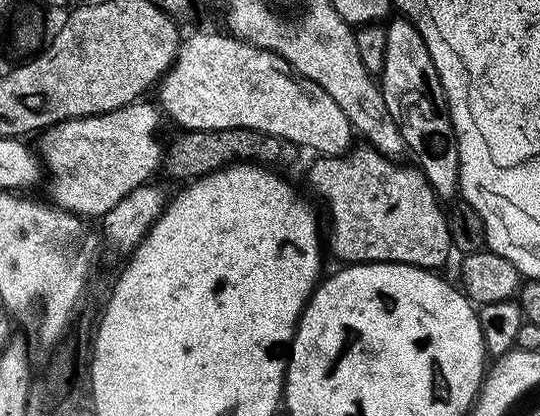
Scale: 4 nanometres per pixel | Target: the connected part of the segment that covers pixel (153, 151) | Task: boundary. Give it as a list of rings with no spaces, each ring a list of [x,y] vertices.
[[[137,101],[122,109],[114,109],[110,113],[91,115],[85,119],[67,119],[49,127],[39,136],[38,154],[43,166],[52,170],[52,180],[48,183],[48,191],[52,194],[51,202],[62,211],[70,211],[74,215],[103,217],[107,211],[114,209],[126,193],[138,189],[153,178],[152,175],[162,163],[162,143],[156,134],[160,131],[161,112],[157,104]]]

